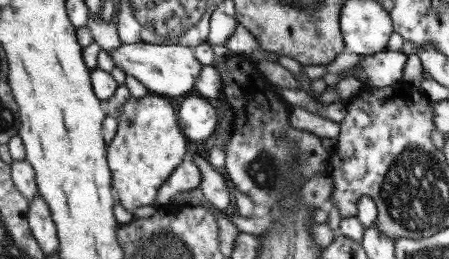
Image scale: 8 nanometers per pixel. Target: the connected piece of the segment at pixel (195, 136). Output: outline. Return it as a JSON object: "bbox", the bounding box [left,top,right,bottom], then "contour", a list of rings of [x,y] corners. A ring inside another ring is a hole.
{"bbox":[177,94,219,143],"contour":[[[192,94],[177,101],[180,126],[189,140],[205,143],[219,125],[219,112],[213,101]]]}

